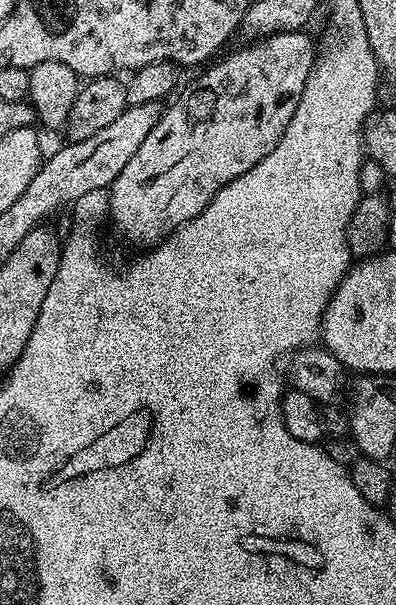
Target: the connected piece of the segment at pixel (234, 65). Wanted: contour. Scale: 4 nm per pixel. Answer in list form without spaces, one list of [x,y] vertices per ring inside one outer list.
[[[303,30],[277,32],[274,36],[252,39],[252,44],[229,53],[224,60],[216,59],[206,69],[208,80],[204,88],[185,93],[172,108],[164,111],[157,126],[149,130],[149,138],[141,142],[137,154],[129,158],[125,170],[117,174],[109,189],[110,223],[115,223],[116,230],[129,243],[146,246],[163,243],[184,222],[197,218],[201,210],[210,206],[211,199],[226,184],[233,182],[233,178],[245,174],[245,170],[253,170],[253,166],[257,166],[273,146],[277,146],[297,110],[297,102],[301,102],[305,82],[315,65],[317,48],[311,45],[307,34]]]

